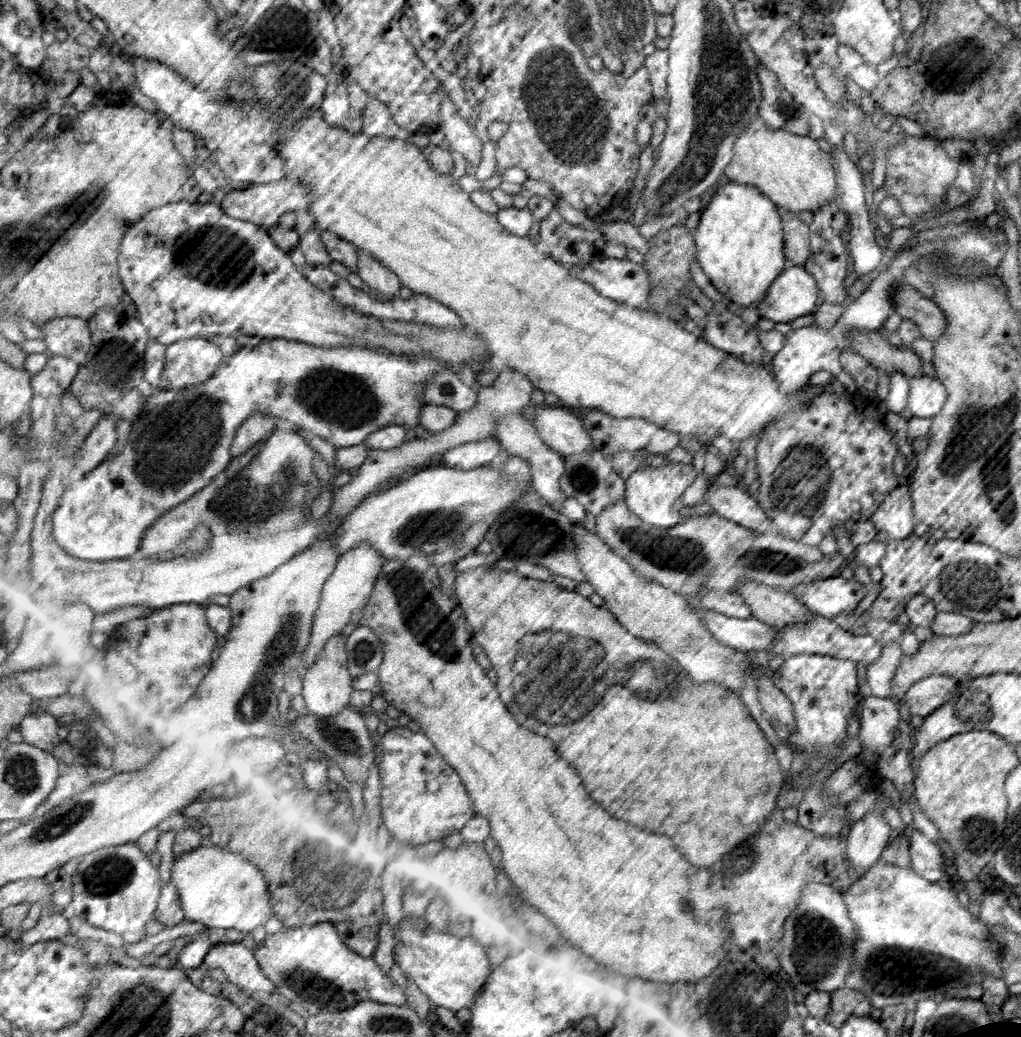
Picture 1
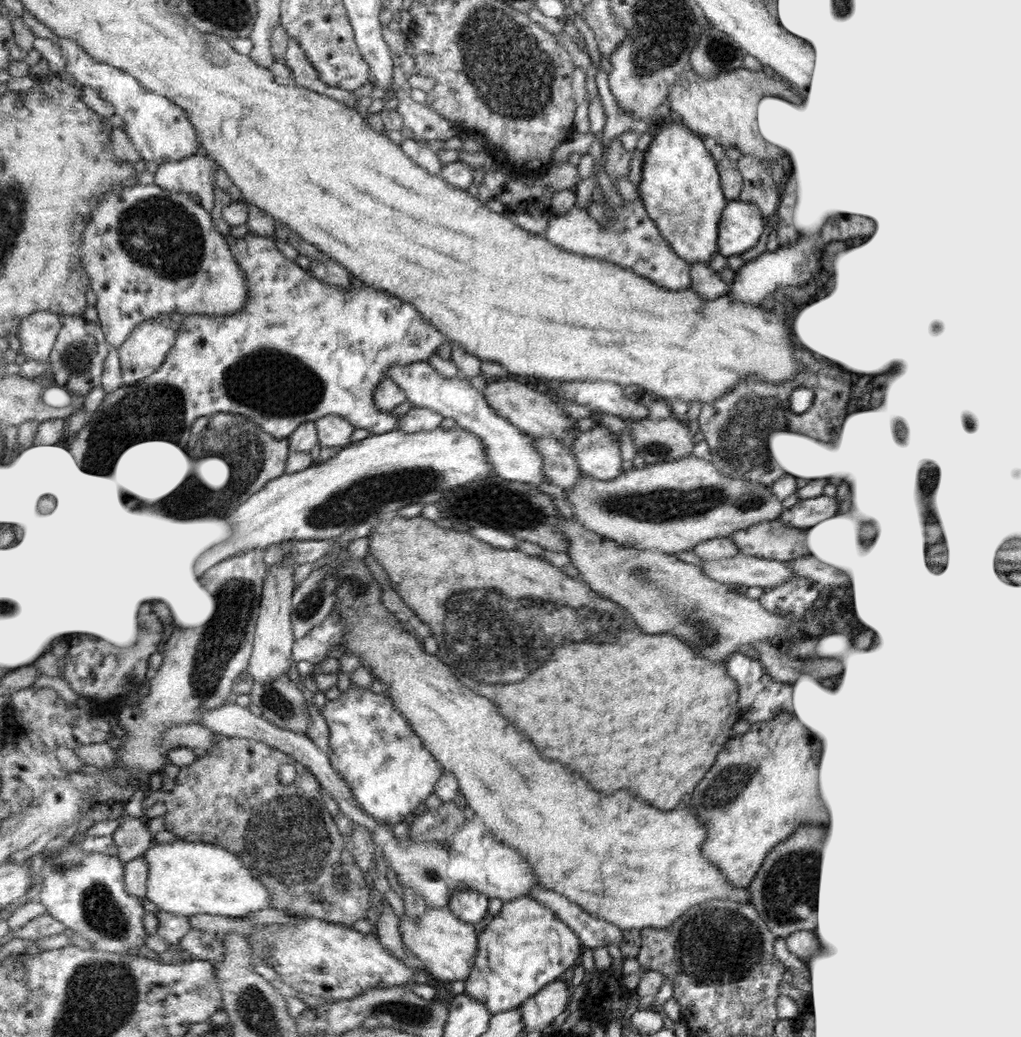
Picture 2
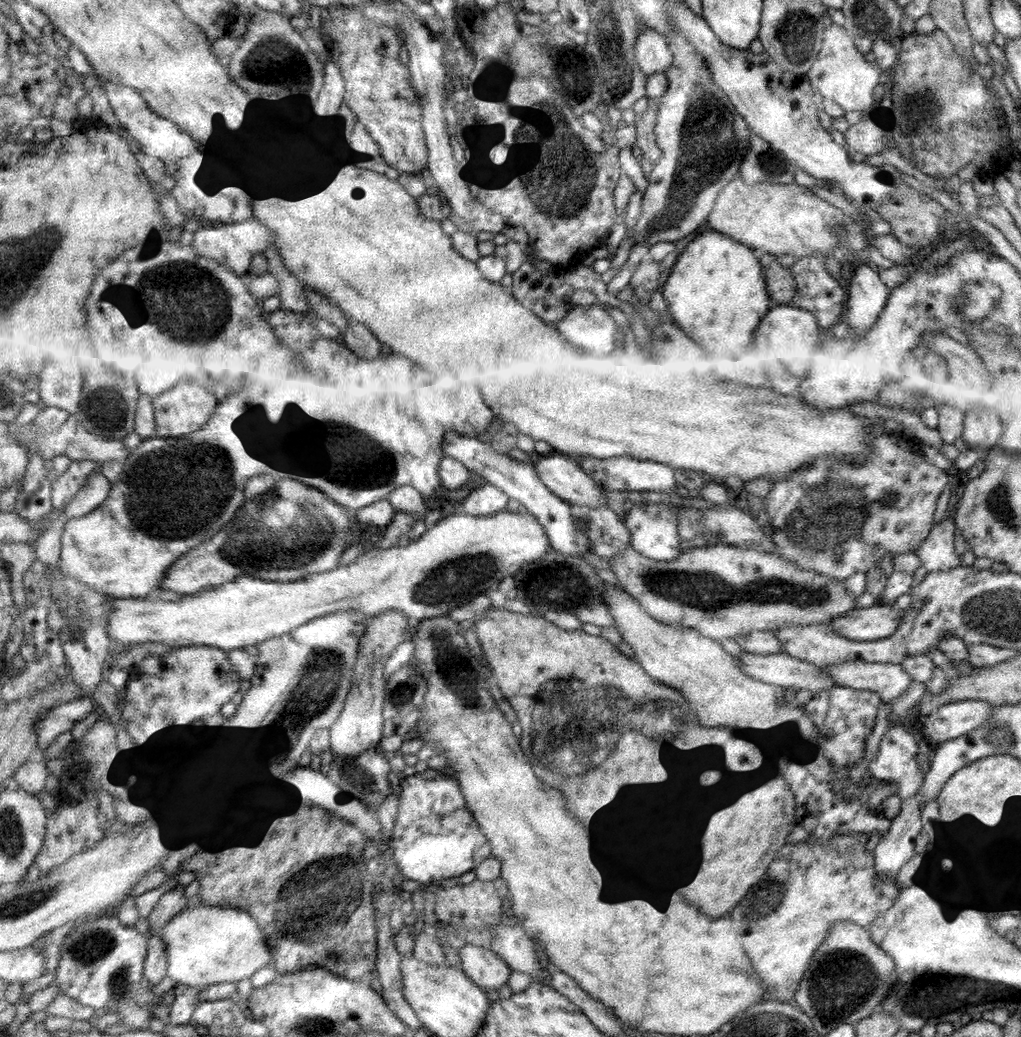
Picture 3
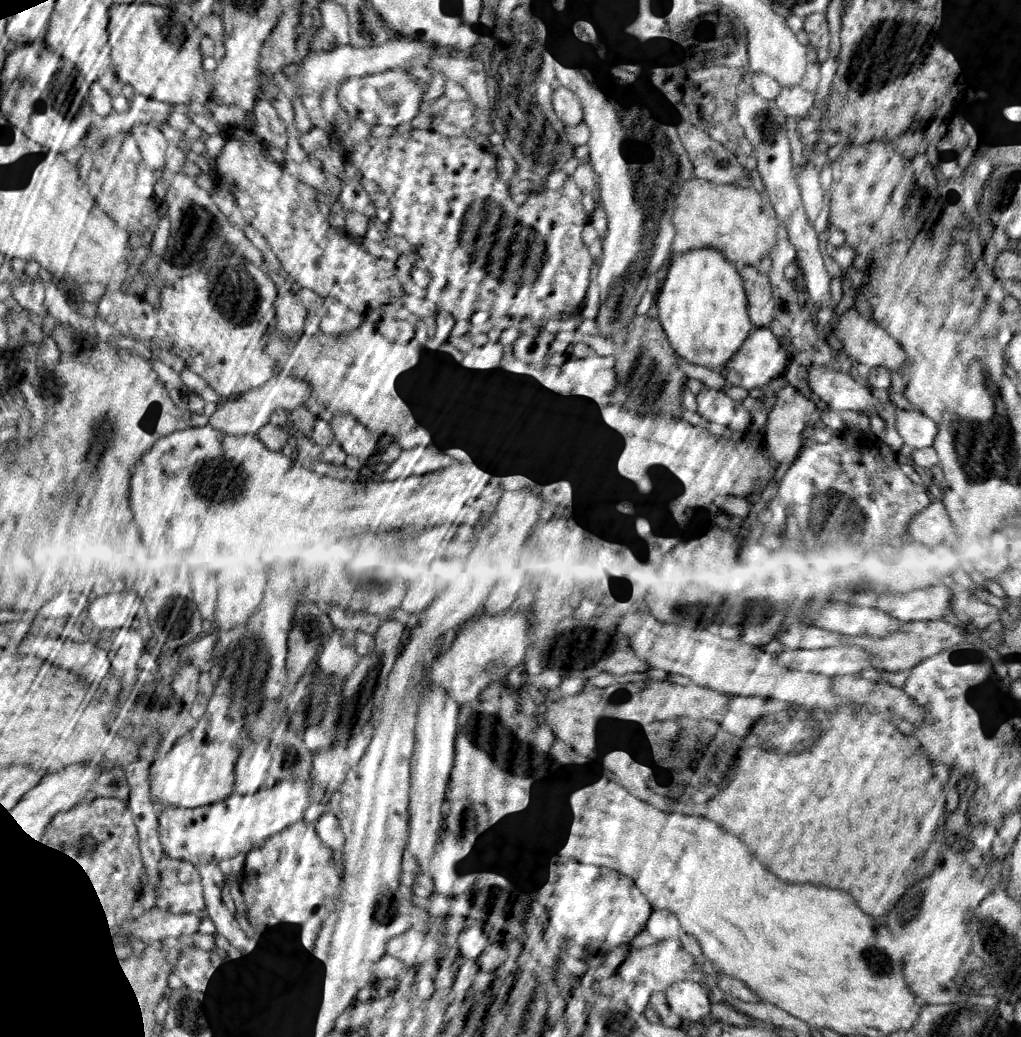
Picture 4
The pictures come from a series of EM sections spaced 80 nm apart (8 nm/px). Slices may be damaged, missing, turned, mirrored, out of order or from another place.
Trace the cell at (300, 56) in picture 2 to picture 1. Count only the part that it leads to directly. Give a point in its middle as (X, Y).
(379, 122)

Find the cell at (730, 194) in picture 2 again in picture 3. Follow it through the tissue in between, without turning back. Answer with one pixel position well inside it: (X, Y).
(782, 289)

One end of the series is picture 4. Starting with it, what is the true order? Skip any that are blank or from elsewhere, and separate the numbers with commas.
4, 1, 3, 2

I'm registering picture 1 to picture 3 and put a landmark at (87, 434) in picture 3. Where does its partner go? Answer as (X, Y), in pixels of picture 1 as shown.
(96, 386)

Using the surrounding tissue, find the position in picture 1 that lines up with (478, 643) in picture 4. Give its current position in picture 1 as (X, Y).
(429, 497)

